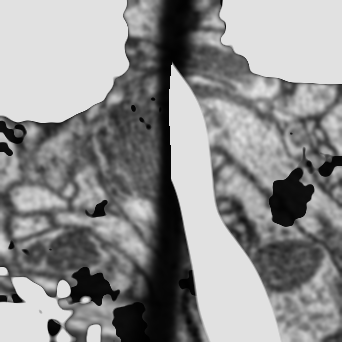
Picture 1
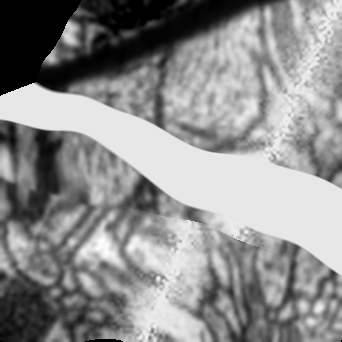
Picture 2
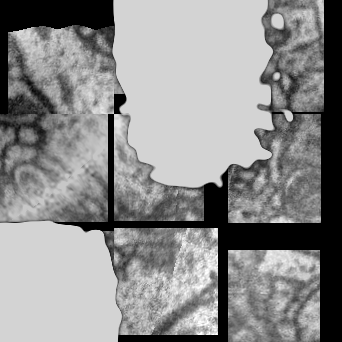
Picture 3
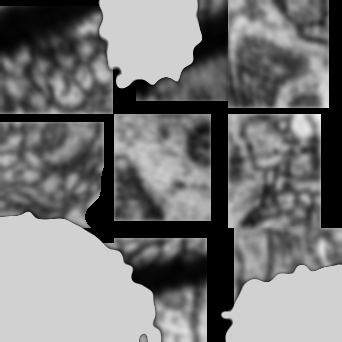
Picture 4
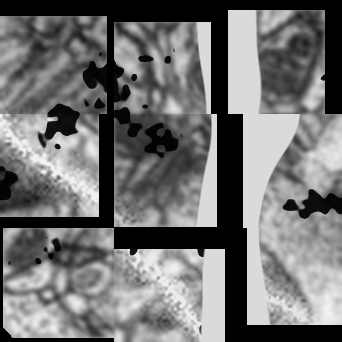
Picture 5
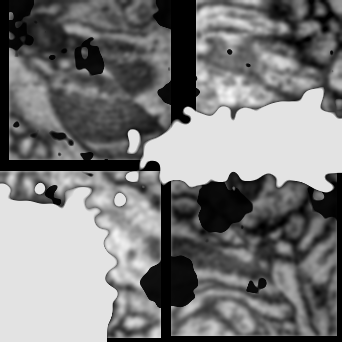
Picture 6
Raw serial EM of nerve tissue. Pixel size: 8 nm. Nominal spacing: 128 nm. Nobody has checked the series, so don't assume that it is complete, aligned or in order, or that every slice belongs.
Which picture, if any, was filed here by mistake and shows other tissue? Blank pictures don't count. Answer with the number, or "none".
4

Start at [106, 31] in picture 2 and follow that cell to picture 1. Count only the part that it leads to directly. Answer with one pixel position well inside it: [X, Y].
[57, 252]

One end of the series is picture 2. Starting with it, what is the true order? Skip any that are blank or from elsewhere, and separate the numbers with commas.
2, 6, 1, 5, 3

